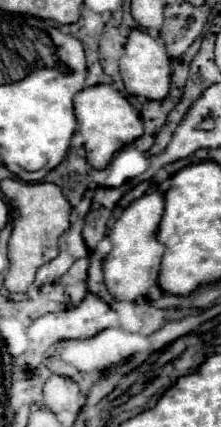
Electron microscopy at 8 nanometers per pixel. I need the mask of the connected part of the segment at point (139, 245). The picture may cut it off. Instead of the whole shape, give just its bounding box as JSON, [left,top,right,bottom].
[102,192,164,302]

